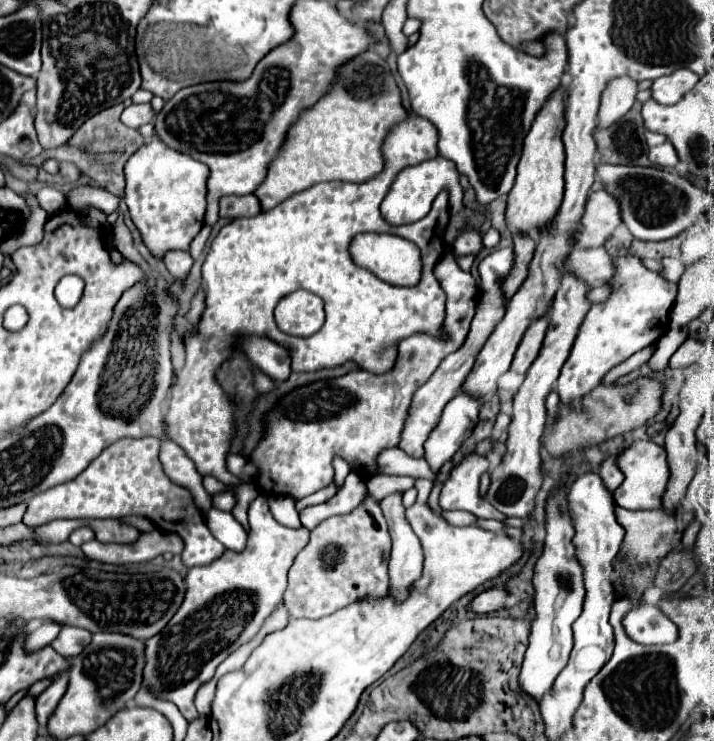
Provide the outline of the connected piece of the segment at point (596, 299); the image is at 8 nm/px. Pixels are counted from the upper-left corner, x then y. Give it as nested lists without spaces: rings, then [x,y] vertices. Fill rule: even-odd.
[[[603,285],[601,287],[593,288],[589,293],[588,297],[592,303],[599,303],[606,301],[612,291],[612,287],[609,285]]]

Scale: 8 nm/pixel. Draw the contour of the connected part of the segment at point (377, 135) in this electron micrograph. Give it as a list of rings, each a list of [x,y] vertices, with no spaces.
[[[367,51],[341,67],[337,87],[291,127],[289,139],[281,147],[281,155],[269,165],[267,179],[261,187],[281,187],[291,197],[321,181],[369,181],[385,167],[381,147],[387,133],[405,119],[407,111],[401,105],[401,91],[389,65],[375,51]]]

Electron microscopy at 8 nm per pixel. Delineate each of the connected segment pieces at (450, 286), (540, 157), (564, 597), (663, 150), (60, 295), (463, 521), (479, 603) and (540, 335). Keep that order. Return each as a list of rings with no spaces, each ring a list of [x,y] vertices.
[[[445,253],[437,262],[433,273],[447,293],[445,331],[449,333],[447,341],[433,339],[429,335],[417,333],[402,339],[398,345],[398,357],[393,371],[385,375],[373,375],[367,371],[353,371],[333,381],[317,381],[307,387],[299,387],[297,391],[289,393],[267,417],[267,435],[259,443],[259,447],[253,451],[251,461],[259,467],[259,487],[265,489],[267,495],[289,495],[293,499],[307,497],[323,487],[327,487],[333,481],[333,459],[341,457],[349,463],[351,471],[359,465],[359,473],[365,473],[369,477],[379,475],[377,457],[387,447],[397,447],[401,439],[401,431],[405,425],[405,419],[409,415],[409,403],[413,399],[413,393],[417,387],[429,381],[429,375],[433,375],[433,369],[439,367],[441,359],[445,355],[457,351],[461,343],[465,341],[465,335],[469,333],[469,323],[475,315],[475,297],[479,295],[477,283],[471,277],[471,273],[465,273],[459,265],[455,255]]]
[[[565,83],[549,95],[545,107],[533,119],[533,127],[525,137],[525,147],[521,155],[521,163],[517,167],[517,179],[507,199],[507,223],[511,233],[521,231],[537,237],[539,231],[553,219],[557,207],[563,199],[563,163],[565,163],[565,147],[561,143],[561,131],[565,129]]]
[[[561,485],[547,503],[547,537],[545,549],[541,559],[535,565],[535,611],[537,617],[533,619],[531,635],[529,635],[529,649],[525,653],[523,669],[519,675],[519,685],[525,693],[535,699],[541,699],[545,691],[553,685],[555,677],[565,667],[569,653],[573,649],[573,629],[571,625],[581,615],[583,601],[585,601],[585,587],[583,587],[583,571],[575,559],[573,539],[573,525],[571,519],[563,513],[565,491],[569,485]]]
[[[667,141],[663,145],[657,145],[657,147],[651,147],[649,151],[649,161],[653,165],[659,165],[659,167],[675,167],[679,163],[679,157],[677,157],[677,151],[675,147]]]
[[[63,277],[61,283],[57,285],[55,289],[55,297],[59,301],[59,305],[63,307],[73,307],[79,299],[79,293],[81,293],[81,281],[77,277]]]
[[[442,511],[443,518],[452,525],[469,526],[475,525],[477,517],[466,511]]]
[[[487,589],[487,591],[479,593],[473,599],[471,609],[475,613],[493,613],[493,611],[499,611],[499,609],[503,609],[507,595],[509,593],[505,589]]]
[[[541,317],[529,325],[529,329],[525,331],[525,335],[517,347],[515,359],[511,363],[511,371],[525,373],[531,367],[531,363],[535,361],[535,357],[543,345],[545,331],[547,331],[547,317]]]

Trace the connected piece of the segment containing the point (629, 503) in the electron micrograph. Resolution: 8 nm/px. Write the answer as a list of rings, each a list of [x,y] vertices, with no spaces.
[[[635,441],[629,449],[625,449],[617,459],[625,481],[615,491],[615,503],[625,509],[659,509],[663,507],[663,495],[669,481],[669,465],[663,447],[655,445],[653,441]]]

